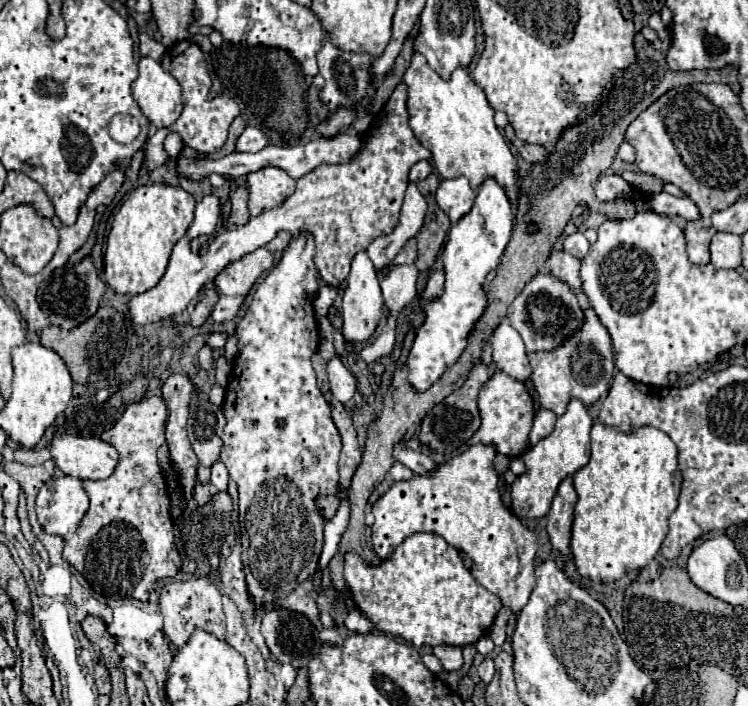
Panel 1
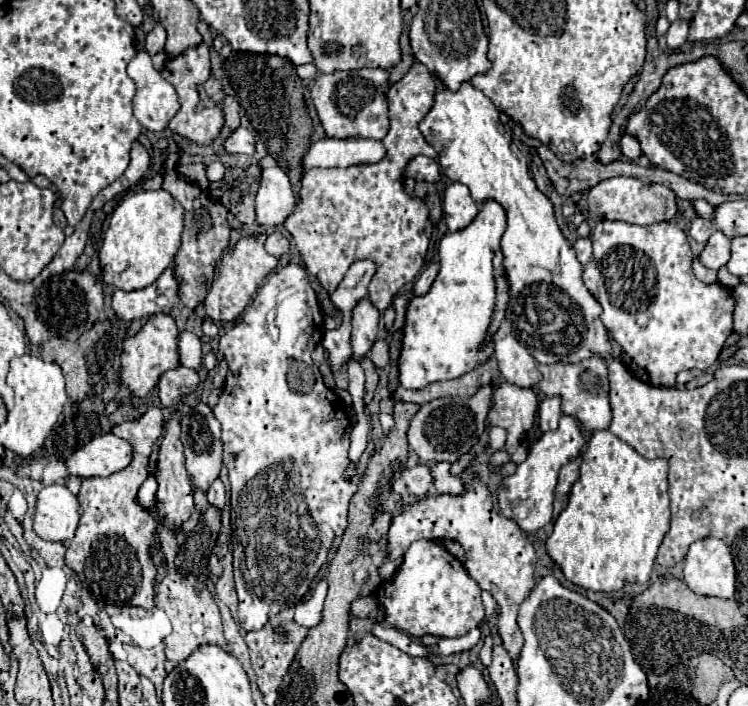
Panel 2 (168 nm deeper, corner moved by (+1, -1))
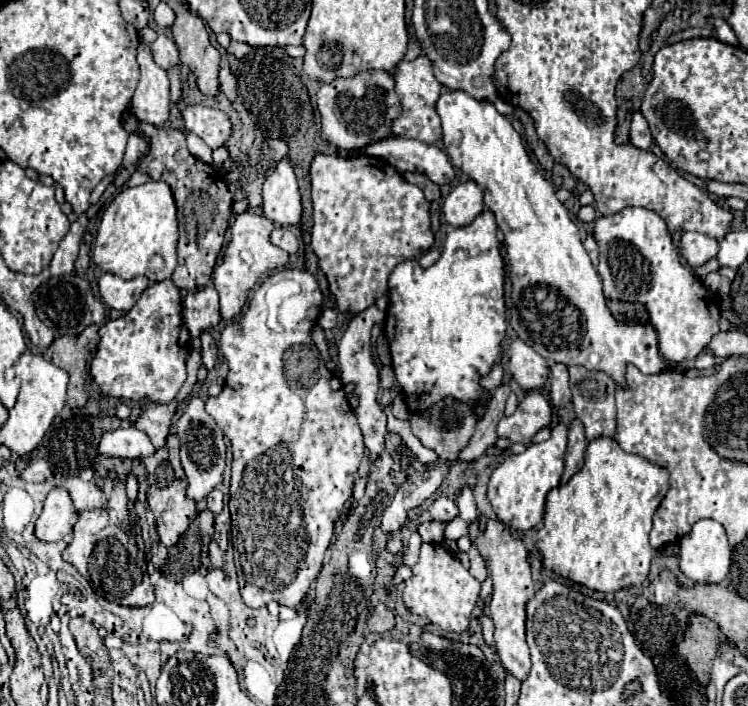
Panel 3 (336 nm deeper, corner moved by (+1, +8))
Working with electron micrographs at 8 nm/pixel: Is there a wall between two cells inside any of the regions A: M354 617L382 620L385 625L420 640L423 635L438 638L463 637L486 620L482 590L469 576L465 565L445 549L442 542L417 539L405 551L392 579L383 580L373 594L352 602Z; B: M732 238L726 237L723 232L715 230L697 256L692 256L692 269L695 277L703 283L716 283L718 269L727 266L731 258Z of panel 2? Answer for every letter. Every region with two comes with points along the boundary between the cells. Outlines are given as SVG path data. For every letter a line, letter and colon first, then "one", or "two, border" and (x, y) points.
A: two, border (374, 593), (379, 603), (383, 620)
B: two, border (698, 256), (698, 259), (705, 266), (717, 271)

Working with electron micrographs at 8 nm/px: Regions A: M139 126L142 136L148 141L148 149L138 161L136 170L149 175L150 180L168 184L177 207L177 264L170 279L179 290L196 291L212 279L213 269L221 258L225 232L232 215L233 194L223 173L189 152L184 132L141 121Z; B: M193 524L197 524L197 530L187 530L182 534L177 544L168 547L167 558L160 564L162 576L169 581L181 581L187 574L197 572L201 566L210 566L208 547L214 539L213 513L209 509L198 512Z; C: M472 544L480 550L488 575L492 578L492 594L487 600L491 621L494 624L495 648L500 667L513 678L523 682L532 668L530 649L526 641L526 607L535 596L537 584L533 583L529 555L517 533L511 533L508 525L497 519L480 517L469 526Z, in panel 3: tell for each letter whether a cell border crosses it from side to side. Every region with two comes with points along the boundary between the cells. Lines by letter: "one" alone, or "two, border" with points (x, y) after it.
A: one
B: one
C: one

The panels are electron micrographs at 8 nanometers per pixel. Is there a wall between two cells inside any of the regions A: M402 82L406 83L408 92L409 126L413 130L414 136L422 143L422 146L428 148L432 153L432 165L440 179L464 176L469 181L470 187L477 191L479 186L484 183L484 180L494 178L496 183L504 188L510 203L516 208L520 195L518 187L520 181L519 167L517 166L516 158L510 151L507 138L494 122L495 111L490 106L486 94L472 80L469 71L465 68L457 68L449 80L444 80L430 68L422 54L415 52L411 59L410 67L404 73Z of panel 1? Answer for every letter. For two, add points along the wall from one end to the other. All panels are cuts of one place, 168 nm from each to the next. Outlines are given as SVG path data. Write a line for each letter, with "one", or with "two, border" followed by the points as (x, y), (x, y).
A: one

